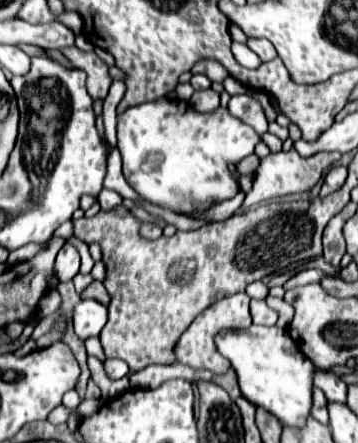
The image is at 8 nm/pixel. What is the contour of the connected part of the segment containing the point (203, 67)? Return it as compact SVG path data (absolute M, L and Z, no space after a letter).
M198 61L198 63L192 67L192 73L202 73L202 75L206 75L210 81L218 81L218 83L222 83L222 81L228 77L226 67L224 67L222 63L218 63L218 61Z

